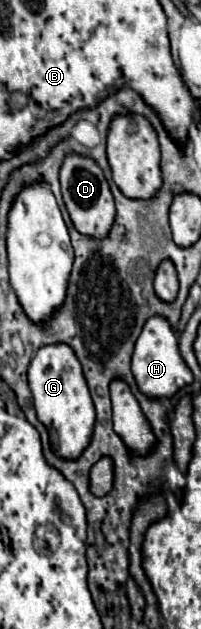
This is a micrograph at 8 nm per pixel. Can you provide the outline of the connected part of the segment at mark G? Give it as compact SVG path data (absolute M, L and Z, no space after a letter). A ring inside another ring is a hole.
M67 343L43 345L33 355L27 373L29 373L29 387L33 391L33 405L39 421L49 431L53 451L59 457L75 459L75 455L79 455L79 451L87 447L95 423L95 407L75 351Z

